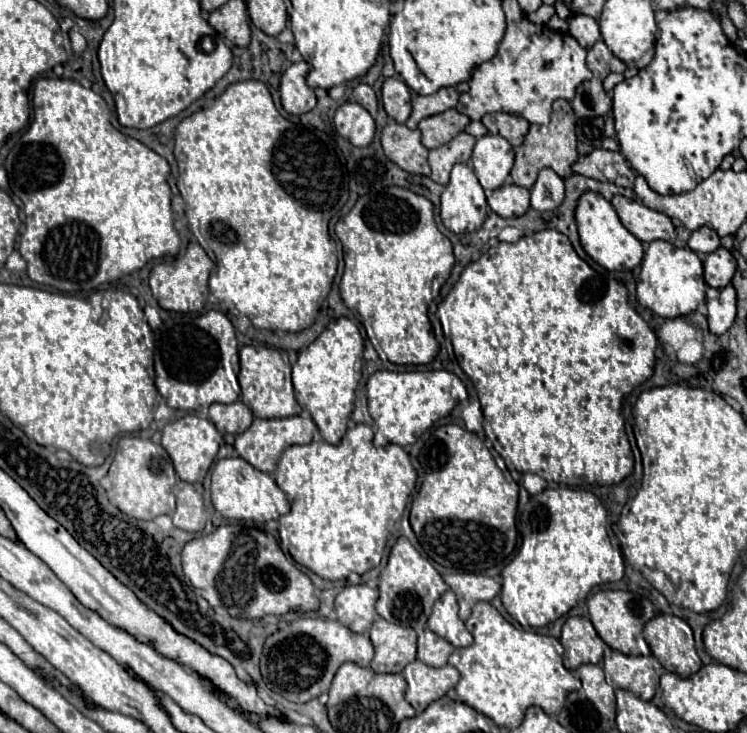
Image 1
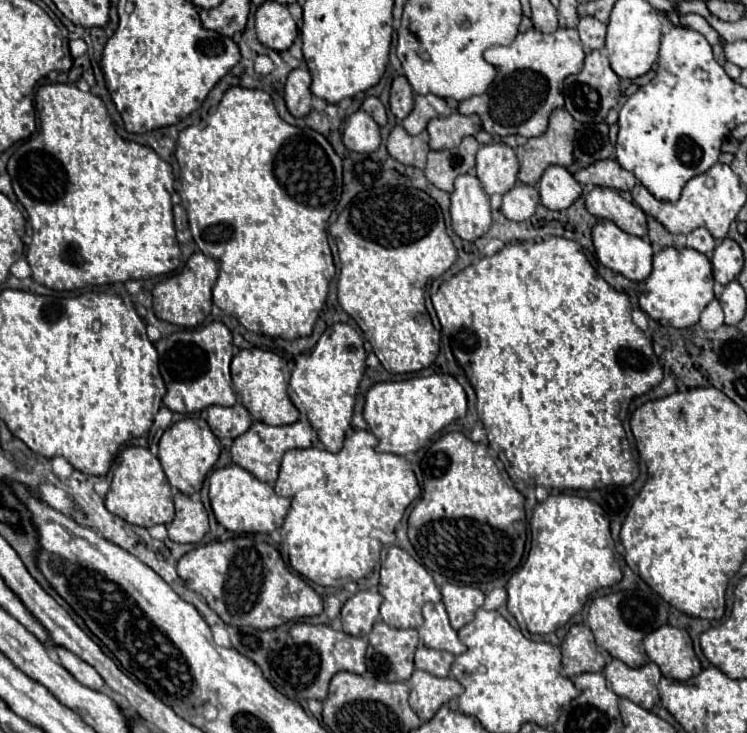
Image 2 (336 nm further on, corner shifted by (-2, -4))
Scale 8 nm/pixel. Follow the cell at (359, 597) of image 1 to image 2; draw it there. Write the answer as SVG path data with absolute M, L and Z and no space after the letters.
M359 591L341 609L343 631L365 639L371 633L373 623L379 619L379 607L383 597L375 591Z

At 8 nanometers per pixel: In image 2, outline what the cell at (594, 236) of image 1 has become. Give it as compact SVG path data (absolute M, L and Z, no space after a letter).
M599 219L593 227L593 245L601 265L631 281L643 281L649 277L653 249L645 239L621 231L609 219Z

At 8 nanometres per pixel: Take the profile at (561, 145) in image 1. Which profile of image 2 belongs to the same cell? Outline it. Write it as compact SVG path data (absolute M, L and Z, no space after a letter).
M555 109L549 119L549 129L541 137L527 139L527 143L517 149L521 163L519 181L535 185L549 165L569 167L573 163L573 139L575 129L571 115L567 115L565 109Z

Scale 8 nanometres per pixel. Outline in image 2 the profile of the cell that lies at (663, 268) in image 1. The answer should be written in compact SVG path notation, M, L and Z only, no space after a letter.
M667 247L653 255L653 271L645 281L645 291L639 295L639 305L657 323L665 327L687 329L699 321L699 313L709 301L715 299L713 283L715 279L711 275L711 261L703 253L695 249Z

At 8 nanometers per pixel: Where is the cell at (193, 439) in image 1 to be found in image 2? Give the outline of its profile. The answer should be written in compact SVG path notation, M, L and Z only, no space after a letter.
M191 417L181 419L175 425L171 425L159 441L159 461L163 465L163 471L171 487L185 495L193 495L201 489L207 473L217 463L217 459L219 459L219 441L203 419Z

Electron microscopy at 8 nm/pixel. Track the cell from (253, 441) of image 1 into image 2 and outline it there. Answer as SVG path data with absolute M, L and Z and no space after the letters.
M301 417L299 421L291 423L291 425L281 425L281 427L273 427L261 421L255 421L247 433L239 435L233 445L231 445L231 453L233 457L239 457L239 467L247 469L249 473L253 473L259 481L265 481L269 485L273 485L277 481L277 473L281 467L281 459L285 455L285 451L289 449L305 449L305 447L313 447L317 443L315 439L315 431L309 425L309 421L305 417Z

